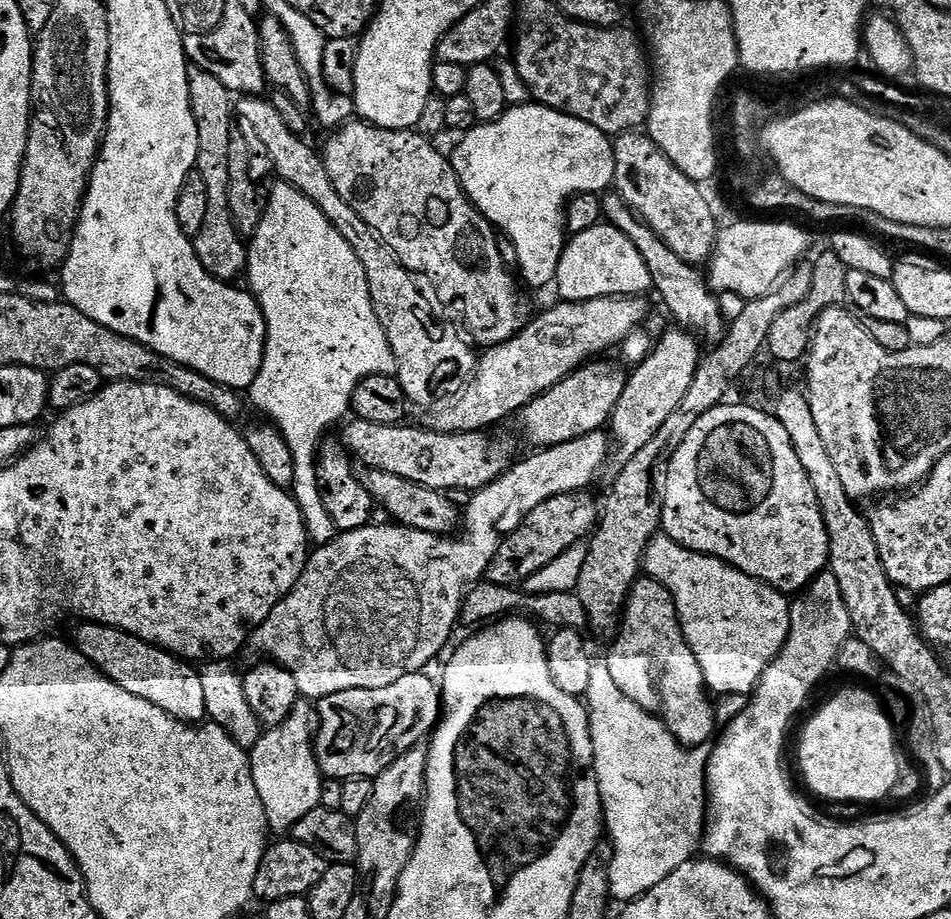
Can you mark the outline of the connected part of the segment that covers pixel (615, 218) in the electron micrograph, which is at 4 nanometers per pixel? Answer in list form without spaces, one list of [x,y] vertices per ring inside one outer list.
[[[608,194],[603,197],[603,219],[612,227],[617,228],[630,242],[634,242],[634,250],[642,254],[642,262],[646,262],[646,270],[650,270],[650,278],[655,295],[660,295],[664,299],[664,304],[668,307],[668,312],[673,316],[675,323],[685,330],[694,330],[697,337],[705,341],[719,342],[724,339],[726,331],[726,321],[720,313],[720,301],[717,293],[703,280],[695,267],[686,263],[674,250],[670,250],[662,242],[654,230],[644,223],[619,194]]]

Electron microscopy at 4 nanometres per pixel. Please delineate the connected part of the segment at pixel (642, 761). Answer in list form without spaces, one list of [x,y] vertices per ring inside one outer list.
[[[593,663],[590,670],[590,686],[586,697],[586,707],[588,710],[588,725],[590,726],[590,738],[592,739],[592,767],[596,769],[596,781],[598,782],[598,790],[600,791],[600,806],[602,809],[602,824],[606,829],[606,836],[612,839],[612,861],[607,861],[608,869],[608,890],[613,901],[631,902],[637,900],[642,894],[646,894],[654,886],[658,886],[658,882],[662,882],[662,878],[666,878],[670,874],[674,874],[674,870],[678,870],[678,866],[682,866],[686,861],[693,859],[697,855],[698,849],[701,847],[704,838],[704,821],[706,819],[706,773],[708,771],[708,753],[707,747],[684,748],[670,734],[670,730],[666,730],[666,726],[657,716],[651,716],[646,710],[642,710],[642,706],[638,706],[638,702],[634,702],[630,698],[626,698],[622,694],[622,690],[618,690],[618,686],[614,682],[614,678],[610,678],[610,670],[607,663]]]

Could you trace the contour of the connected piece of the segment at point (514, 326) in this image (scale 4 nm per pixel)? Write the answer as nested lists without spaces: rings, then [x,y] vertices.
[[[359,118],[343,124],[329,136],[332,137],[322,147],[322,157],[335,190],[409,272],[428,279],[434,300],[436,295],[435,303],[445,304],[448,308],[456,304],[464,323],[463,331],[483,346],[504,344],[517,335],[526,317],[520,313],[516,280],[498,254],[497,233],[464,193],[451,159],[445,153],[443,156],[429,137],[415,130],[376,128]]]

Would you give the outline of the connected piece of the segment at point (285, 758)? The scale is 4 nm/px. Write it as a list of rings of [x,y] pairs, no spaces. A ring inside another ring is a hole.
[[[301,698],[297,702],[286,722],[267,729],[261,735],[260,741],[250,749],[250,757],[254,784],[268,815],[268,827],[273,833],[291,833],[292,827],[302,822],[310,810],[321,807],[325,781],[320,763],[316,761],[314,708],[307,699]]]

